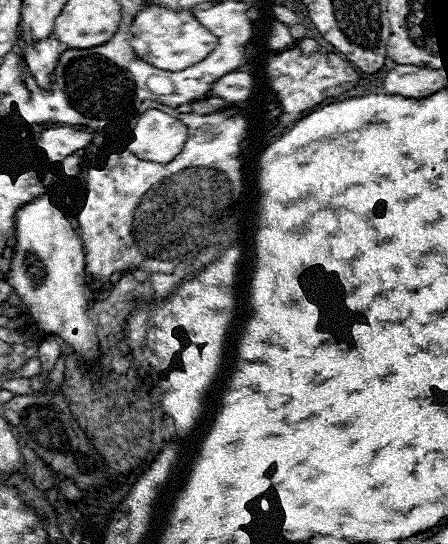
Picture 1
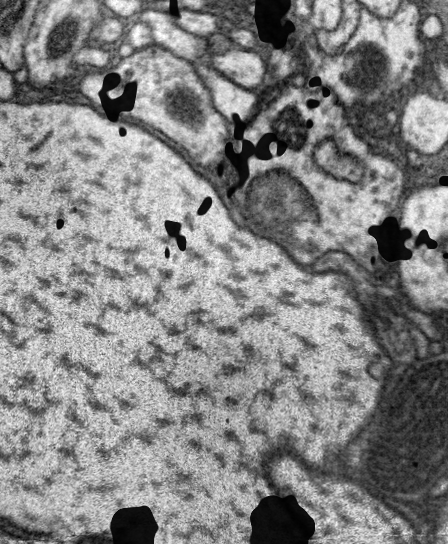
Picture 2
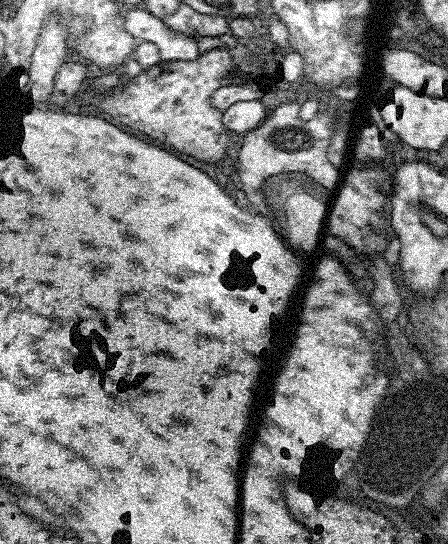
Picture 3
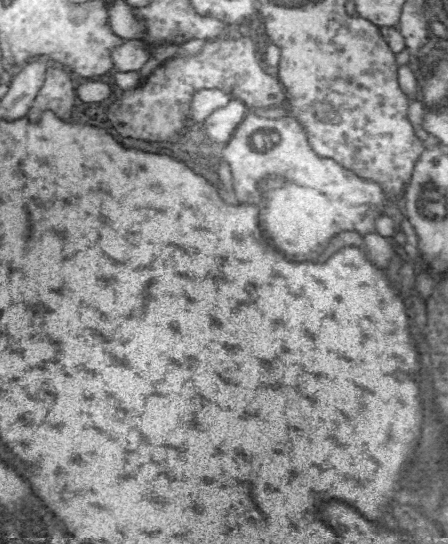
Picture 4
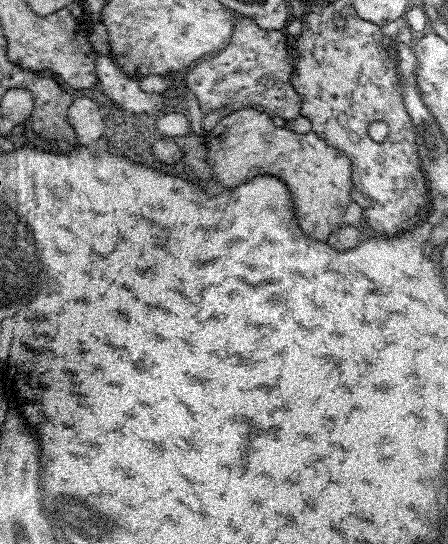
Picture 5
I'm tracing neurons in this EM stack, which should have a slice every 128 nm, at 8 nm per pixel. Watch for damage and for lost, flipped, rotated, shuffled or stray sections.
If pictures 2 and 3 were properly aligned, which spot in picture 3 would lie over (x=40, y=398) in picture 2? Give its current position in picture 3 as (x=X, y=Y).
(x=55, y=412)

